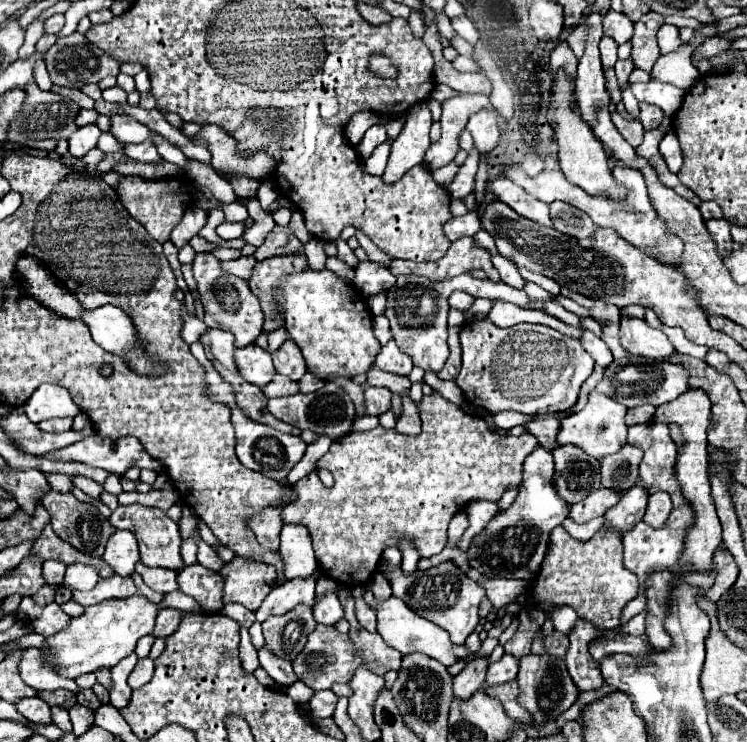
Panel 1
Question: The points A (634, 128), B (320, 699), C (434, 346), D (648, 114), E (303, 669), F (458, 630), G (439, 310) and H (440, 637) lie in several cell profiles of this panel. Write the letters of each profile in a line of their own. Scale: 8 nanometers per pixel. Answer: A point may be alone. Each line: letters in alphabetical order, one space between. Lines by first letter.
A
B
C G
D
E
F
H

